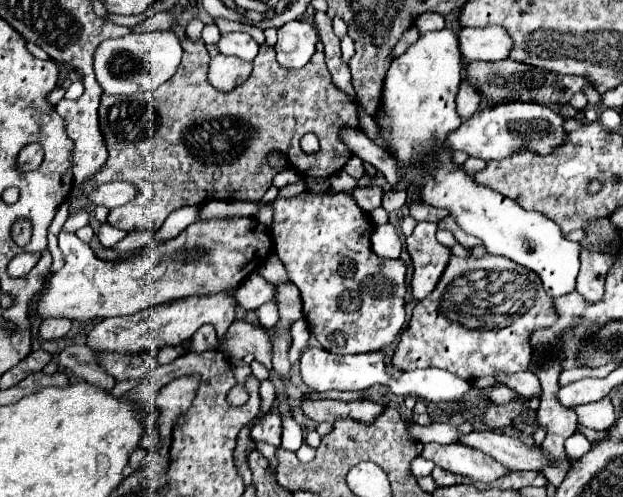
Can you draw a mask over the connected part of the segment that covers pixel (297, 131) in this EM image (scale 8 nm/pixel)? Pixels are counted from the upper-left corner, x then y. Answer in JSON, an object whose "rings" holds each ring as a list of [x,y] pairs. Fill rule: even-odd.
{"rings":[[[183,39],[181,43],[185,47],[183,61],[177,73],[159,89],[149,93],[137,93],[135,97],[119,97],[107,93],[101,95],[99,125],[107,143],[109,157],[101,171],[97,171],[97,175],[93,175],[87,183],[77,185],[77,188],[87,193],[87,187],[95,189],[105,181],[131,181],[138,189],[133,201],[109,211],[109,219],[105,219],[107,225],[125,232],[157,229],[171,211],[183,205],[201,205],[211,199],[237,197],[241,201],[261,201],[265,191],[271,187],[275,173],[279,171],[271,169],[265,161],[265,155],[273,149],[285,153],[289,157],[289,167],[295,167],[295,171],[299,171],[301,175],[329,177],[335,171],[343,169],[343,165],[351,157],[351,151],[339,139],[339,129],[343,125],[359,127],[357,109],[355,103],[333,85],[323,53],[315,53],[305,67],[289,71],[277,63],[273,47],[261,45],[259,55],[253,61],[253,73],[249,75],[249,79],[241,87],[225,93],[217,91],[207,79],[209,51],[205,49],[205,43],[193,43],[189,39]],[[305,133],[315,133],[321,143],[321,149],[313,155],[303,153],[299,147],[299,141]]]}

